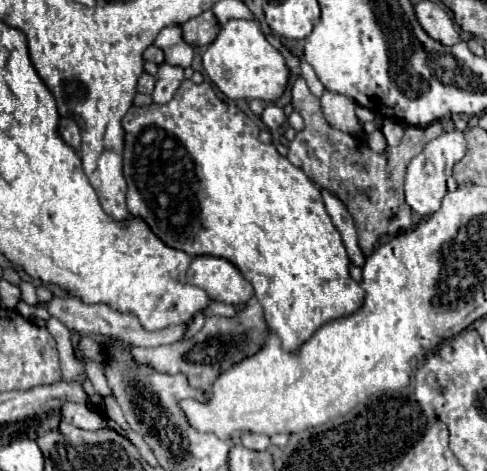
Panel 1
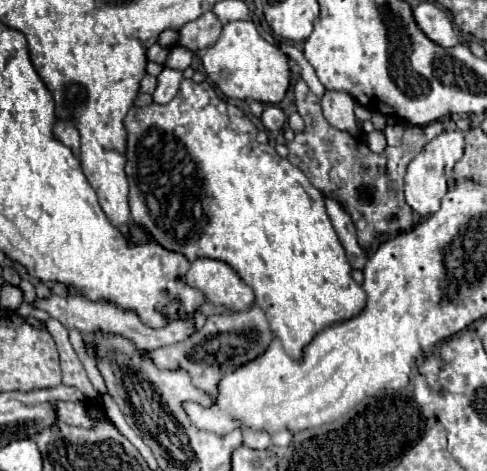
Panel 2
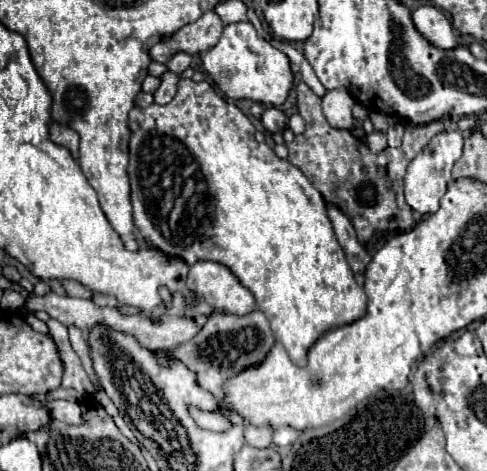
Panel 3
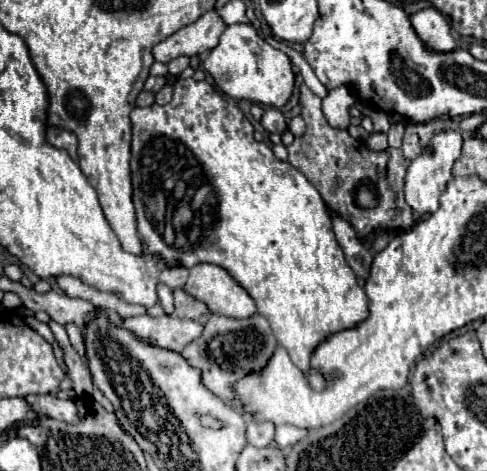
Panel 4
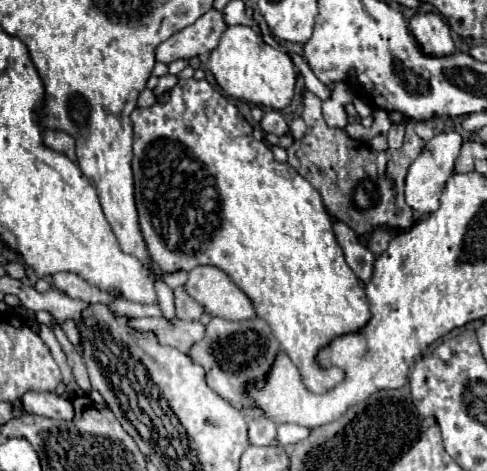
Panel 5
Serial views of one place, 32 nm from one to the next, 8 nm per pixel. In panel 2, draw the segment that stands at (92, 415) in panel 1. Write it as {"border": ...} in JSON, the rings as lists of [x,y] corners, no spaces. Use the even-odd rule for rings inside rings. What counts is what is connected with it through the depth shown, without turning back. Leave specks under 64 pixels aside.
{"border":[[[56,402],[56,418],[72,426],[92,424],[92,418],[86,414],[80,402]]]}

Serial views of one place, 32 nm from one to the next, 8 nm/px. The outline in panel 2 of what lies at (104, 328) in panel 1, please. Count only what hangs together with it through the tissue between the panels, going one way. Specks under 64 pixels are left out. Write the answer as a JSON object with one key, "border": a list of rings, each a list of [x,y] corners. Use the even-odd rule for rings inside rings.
{"border":[[[50,294],[48,298],[40,300],[36,298],[32,302],[34,308],[40,308],[40,310],[46,310],[52,318],[60,320],[66,328],[78,328],[82,334],[92,334],[96,332],[98,328],[102,332],[114,332],[114,334],[122,334],[124,338],[130,338],[134,340],[134,344],[142,350],[154,350],[154,348],[162,348],[162,346],[172,346],[172,344],[178,344],[186,338],[190,338],[196,328],[194,328],[194,320],[192,318],[172,318],[168,316],[168,322],[166,326],[162,328],[150,328],[148,324],[144,324],[140,320],[138,314],[134,312],[124,312],[120,310],[118,306],[114,304],[98,304],[98,302],[92,302],[92,300],[86,300],[82,296],[56,296],[56,294]]]}

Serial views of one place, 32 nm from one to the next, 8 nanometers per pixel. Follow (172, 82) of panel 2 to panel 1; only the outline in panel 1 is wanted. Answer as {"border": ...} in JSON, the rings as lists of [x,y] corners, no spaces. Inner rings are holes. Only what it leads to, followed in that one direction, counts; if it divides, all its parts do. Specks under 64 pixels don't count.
{"border":[[[160,64],[160,70],[156,74],[156,88],[154,88],[154,102],[156,104],[166,104],[174,98],[180,82],[184,80],[184,70],[178,66],[170,66],[170,64]]]}

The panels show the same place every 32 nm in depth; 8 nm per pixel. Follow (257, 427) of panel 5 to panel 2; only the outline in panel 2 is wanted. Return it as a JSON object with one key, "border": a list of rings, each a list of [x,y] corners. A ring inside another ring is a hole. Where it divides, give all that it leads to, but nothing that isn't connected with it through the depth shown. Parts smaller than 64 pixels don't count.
{"border":[[[244,428],[244,444],[250,448],[270,448],[272,446],[272,436],[264,430],[254,430],[254,428]]]}

